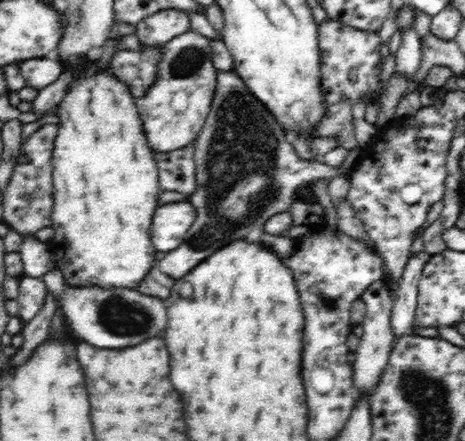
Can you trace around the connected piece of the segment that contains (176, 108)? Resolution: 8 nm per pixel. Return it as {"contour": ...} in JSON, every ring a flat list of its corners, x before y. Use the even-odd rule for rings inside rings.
{"contour":[[192,29,171,37,165,44,159,45,159,49,159,76,155,84,147,88,142,96,134,98,134,102,149,147,154,153,167,153,181,149,191,141,195,143,215,98,218,70,211,59,214,56,211,39]]}

